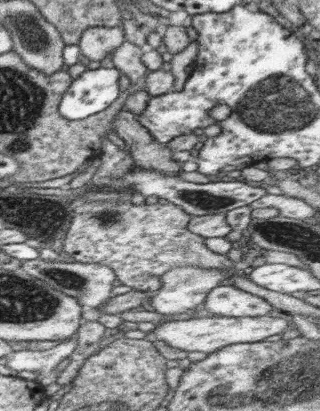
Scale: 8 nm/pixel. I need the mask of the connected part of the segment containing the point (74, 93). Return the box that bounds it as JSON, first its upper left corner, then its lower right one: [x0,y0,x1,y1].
[59,68,119,120]

